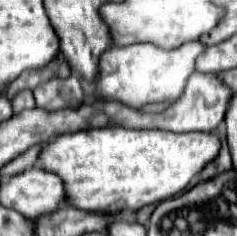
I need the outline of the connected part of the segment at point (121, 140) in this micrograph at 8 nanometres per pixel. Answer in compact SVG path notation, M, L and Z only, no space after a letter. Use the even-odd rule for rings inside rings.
M104 126L54 138L54 142L42 146L38 162L42 170L50 170L52 174L58 174L62 178L62 184L66 186L66 198L70 198L70 206L114 214L120 210L140 210L146 204L156 204L176 196L178 192L184 192L192 176L196 176L210 160L214 160L218 156L218 150L220 136L214 132L174 134L164 130L130 130L122 126Z

